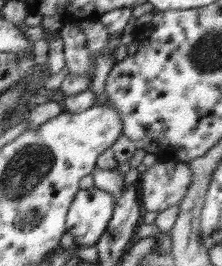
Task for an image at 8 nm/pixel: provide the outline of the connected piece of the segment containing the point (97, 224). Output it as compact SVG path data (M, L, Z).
M95 185L77 191L66 216L66 232L73 236L75 246L95 246L97 244L113 216L116 199L117 197L110 192Z

